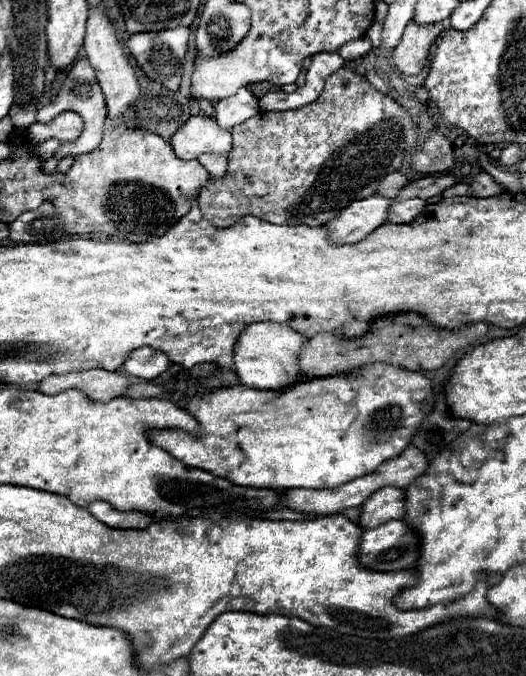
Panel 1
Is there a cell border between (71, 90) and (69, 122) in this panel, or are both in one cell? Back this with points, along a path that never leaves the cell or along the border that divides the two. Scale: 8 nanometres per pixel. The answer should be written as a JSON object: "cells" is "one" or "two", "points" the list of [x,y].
{"cells":"two","points":[[37,122],[51,121],[62,111],[70,110],[78,113],[84,120],[83,133],[75,141],[65,142],[63,145]]}

